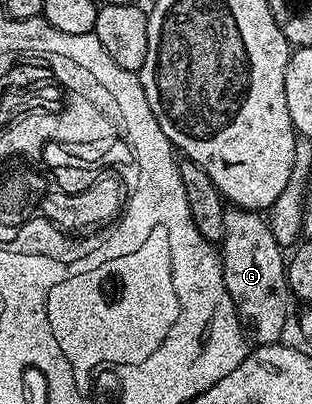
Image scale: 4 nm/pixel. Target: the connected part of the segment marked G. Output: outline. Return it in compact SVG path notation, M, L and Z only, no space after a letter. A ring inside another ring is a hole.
M229 206L224 213L226 233L218 245L218 259L224 269L224 290L230 293L243 320L245 336L253 344L279 343L285 338L290 292L286 274L286 255L274 241L267 218L259 211Z

